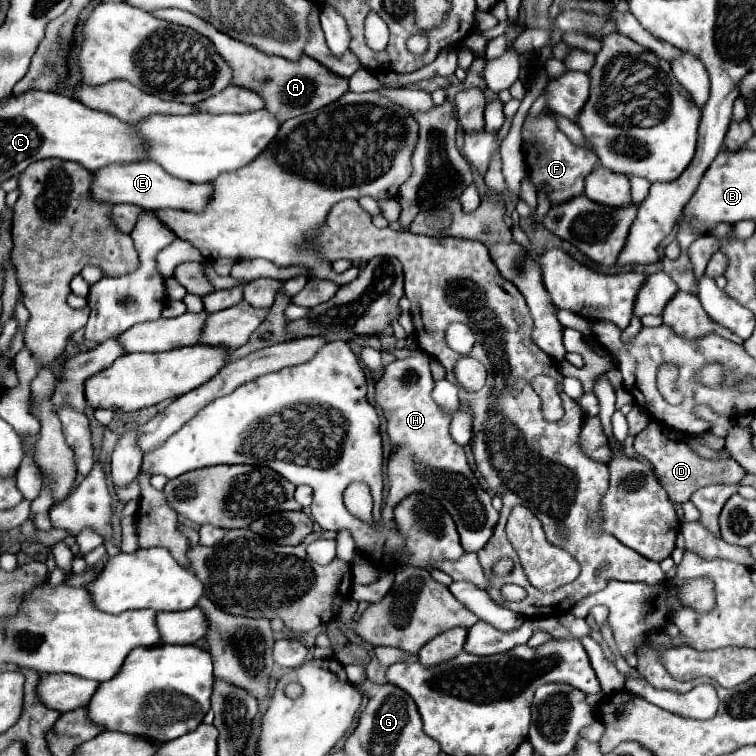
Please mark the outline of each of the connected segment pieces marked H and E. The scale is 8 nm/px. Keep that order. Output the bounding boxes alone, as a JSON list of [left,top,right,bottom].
[[375,351,499,553],[91,161,213,211]]

